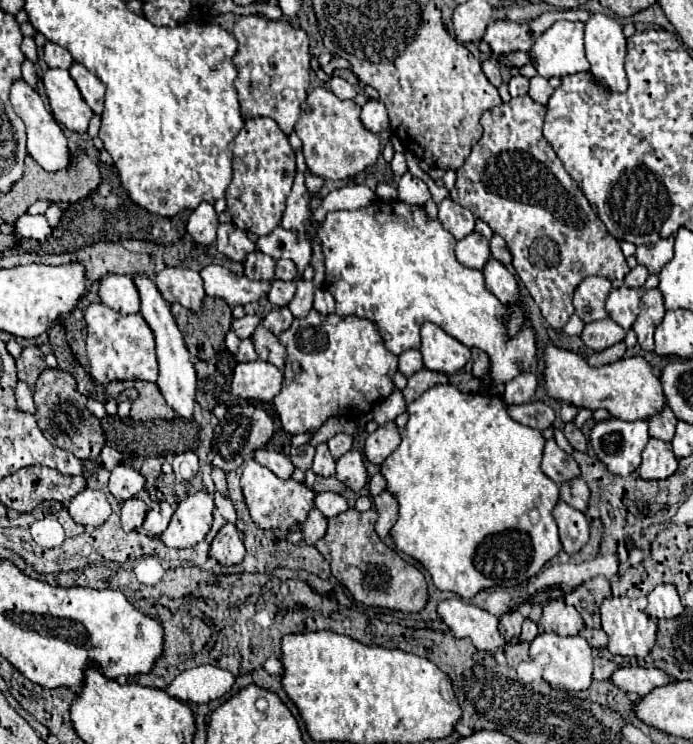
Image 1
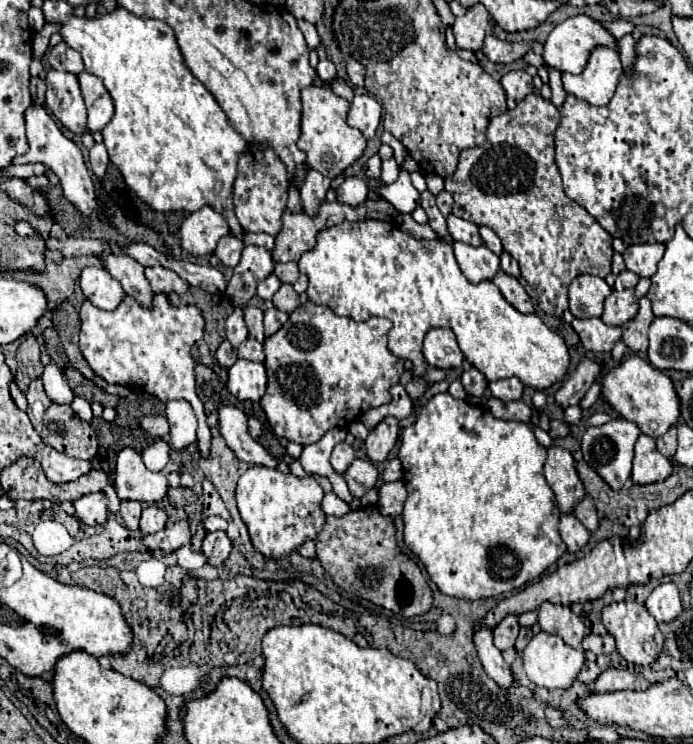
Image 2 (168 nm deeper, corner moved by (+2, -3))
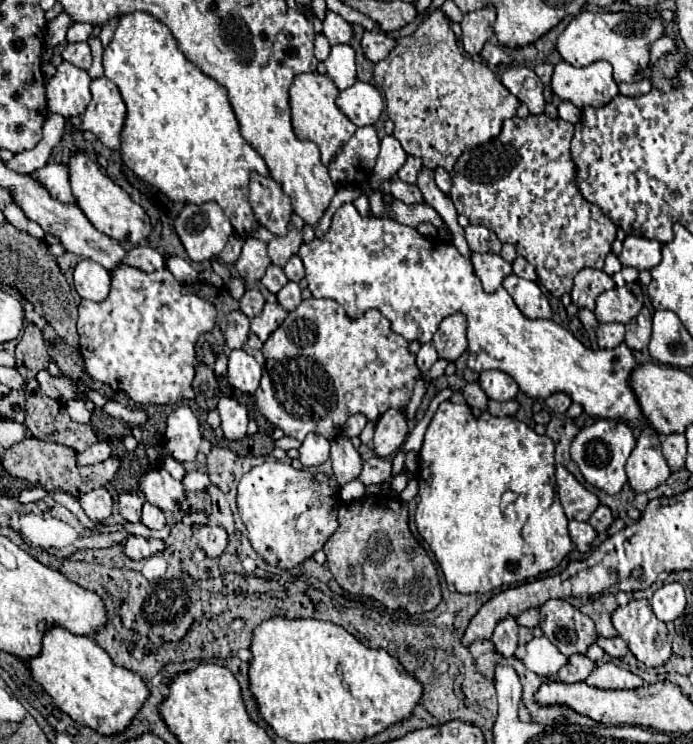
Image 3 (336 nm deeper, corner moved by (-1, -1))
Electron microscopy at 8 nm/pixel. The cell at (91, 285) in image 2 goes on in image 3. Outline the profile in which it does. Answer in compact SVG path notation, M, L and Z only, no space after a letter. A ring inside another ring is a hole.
M83 259L75 267L75 289L87 301L105 301L111 289L111 273L91 259Z

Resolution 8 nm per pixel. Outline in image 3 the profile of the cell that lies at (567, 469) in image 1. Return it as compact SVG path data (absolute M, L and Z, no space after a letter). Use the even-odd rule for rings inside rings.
M563 465L555 467L555 477L557 477L557 493L567 519L589 521L591 513L599 505L597 495L587 491Z

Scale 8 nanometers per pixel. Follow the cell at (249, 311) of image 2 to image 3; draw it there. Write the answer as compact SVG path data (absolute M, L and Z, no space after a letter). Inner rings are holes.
M251 287L251 289L247 289L245 295L241 297L239 305L241 305L241 313L245 313L249 319L253 319L253 317L257 317L257 315L263 311L265 299L263 299L263 295L261 295L257 289Z

